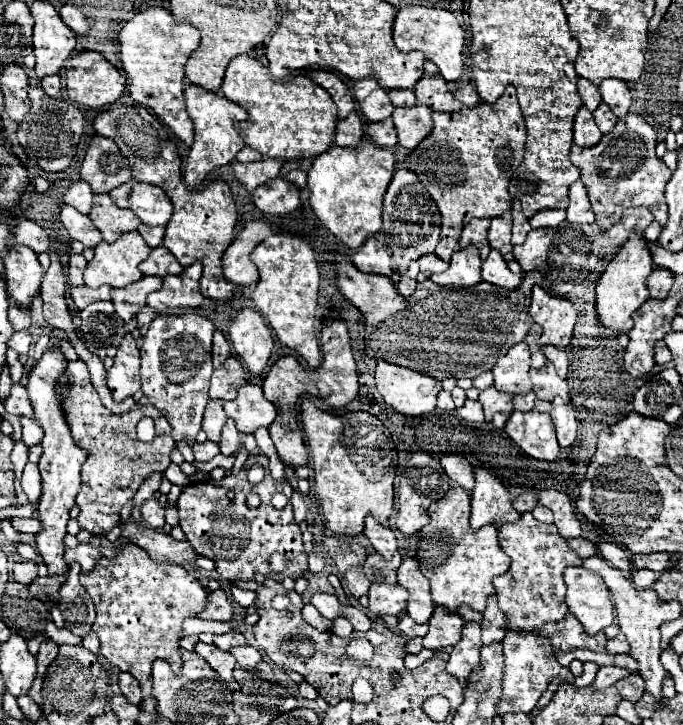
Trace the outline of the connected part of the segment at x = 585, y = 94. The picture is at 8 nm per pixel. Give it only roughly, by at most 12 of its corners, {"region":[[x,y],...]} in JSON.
{"region":[[579,79],[579,95],[589,111],[601,103],[599,87]]}

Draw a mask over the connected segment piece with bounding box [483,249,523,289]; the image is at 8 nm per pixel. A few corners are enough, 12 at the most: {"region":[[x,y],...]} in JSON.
{"region":[[491,249],[483,281],[515,289],[523,275],[511,273],[501,253]]}

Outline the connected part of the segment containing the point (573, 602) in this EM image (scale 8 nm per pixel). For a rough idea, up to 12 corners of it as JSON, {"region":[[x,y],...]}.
{"region":[[567,567],[569,611],[589,635],[613,623],[601,575]]}

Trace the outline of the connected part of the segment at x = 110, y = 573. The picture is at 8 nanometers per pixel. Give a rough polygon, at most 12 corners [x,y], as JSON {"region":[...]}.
{"region":[[125,543],[79,583],[101,655],[137,681],[181,671],[207,589]]}

